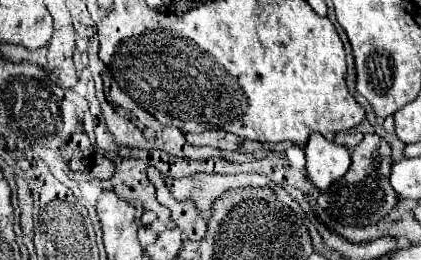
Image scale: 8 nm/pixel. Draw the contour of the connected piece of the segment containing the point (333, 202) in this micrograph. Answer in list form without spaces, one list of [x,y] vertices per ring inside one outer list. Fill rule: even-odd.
[[[367,133],[365,139],[351,149],[351,167],[327,195],[319,195],[317,205],[327,211],[335,221],[341,225],[351,227],[365,227],[379,223],[397,203],[395,191],[391,191],[389,185],[389,173],[391,173],[391,147],[385,139],[381,139],[375,133]]]

